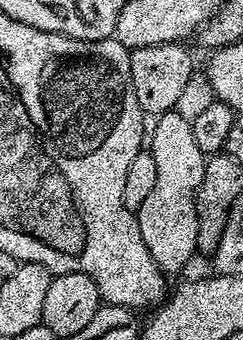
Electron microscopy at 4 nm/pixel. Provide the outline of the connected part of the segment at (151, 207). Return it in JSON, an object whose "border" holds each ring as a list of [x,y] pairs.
{"border":[[[176,109],[167,111],[153,122],[156,123],[153,127],[151,124],[150,150],[154,165],[158,165],[158,178],[150,197],[146,197],[134,213],[142,241],[146,241],[146,249],[150,249],[150,257],[154,257],[165,273],[182,270],[191,261],[192,255],[197,254],[196,194],[198,185],[202,185],[206,162],[202,149],[198,149],[198,144],[194,142],[191,118],[178,112]]]}

